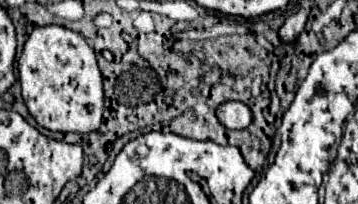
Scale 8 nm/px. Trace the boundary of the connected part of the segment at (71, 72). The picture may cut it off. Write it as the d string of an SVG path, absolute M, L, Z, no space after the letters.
M64 26L34 28L18 60L22 98L34 120L52 132L96 132L102 124L104 90L96 54L82 34Z

